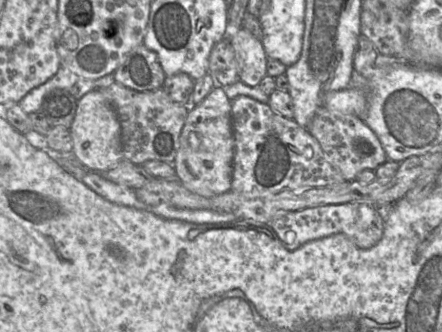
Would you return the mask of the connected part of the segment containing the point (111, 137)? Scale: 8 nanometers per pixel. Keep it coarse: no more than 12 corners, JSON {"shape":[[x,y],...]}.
{"shape":[[101,90],[77,101],[72,152],[87,170],[124,160],[120,122]]}

